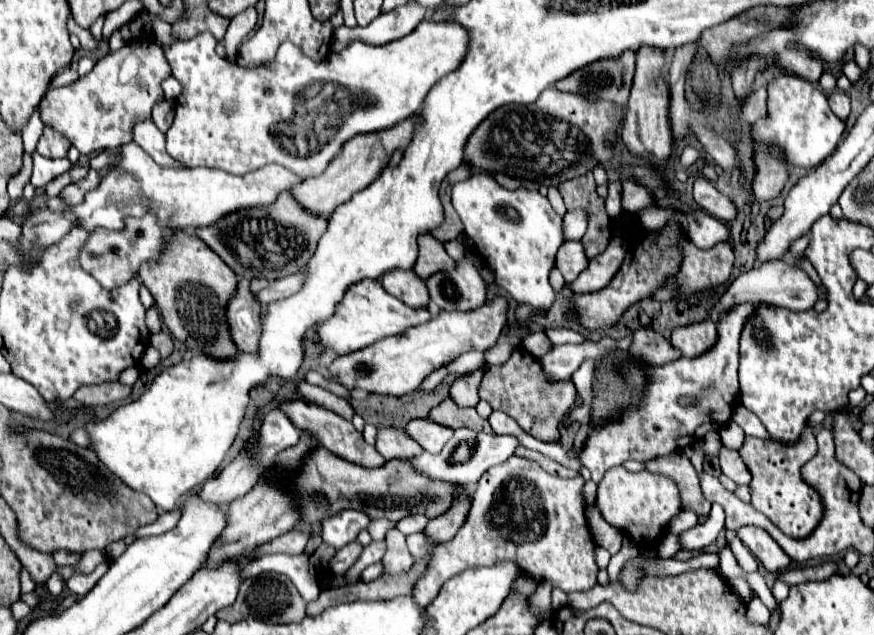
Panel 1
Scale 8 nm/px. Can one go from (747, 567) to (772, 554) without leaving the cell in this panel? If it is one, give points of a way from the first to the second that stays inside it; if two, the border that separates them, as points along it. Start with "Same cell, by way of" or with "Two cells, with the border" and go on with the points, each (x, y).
Two cells, with the border (737, 538), (755, 555), (759, 564)

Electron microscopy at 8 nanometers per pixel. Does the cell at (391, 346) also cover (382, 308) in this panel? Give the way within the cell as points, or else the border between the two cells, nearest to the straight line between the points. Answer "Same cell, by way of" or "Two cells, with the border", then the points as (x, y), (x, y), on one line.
Two cells, with the border (339, 356), (359, 351), (368, 345), (384, 340), (386, 337), (402, 334), (410, 327), (427, 323), (433, 315)

